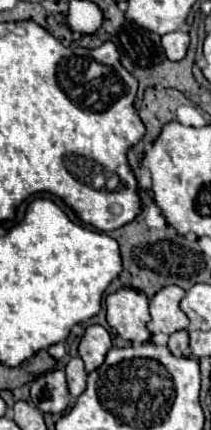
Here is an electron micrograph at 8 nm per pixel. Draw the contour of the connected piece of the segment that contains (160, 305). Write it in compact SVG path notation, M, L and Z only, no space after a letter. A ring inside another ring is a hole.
M165 286L149 300L151 322L147 324L147 330L151 334L173 334L177 330L187 330L189 318L179 308L183 294L185 290L179 286Z

